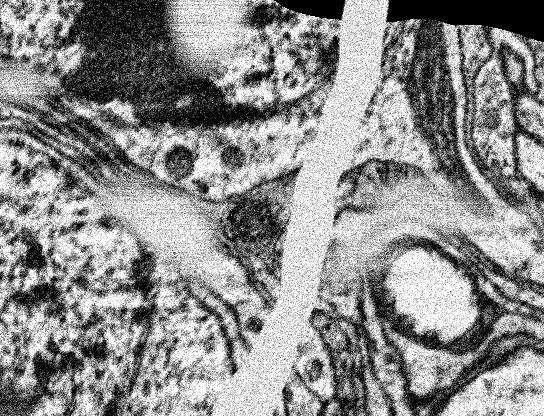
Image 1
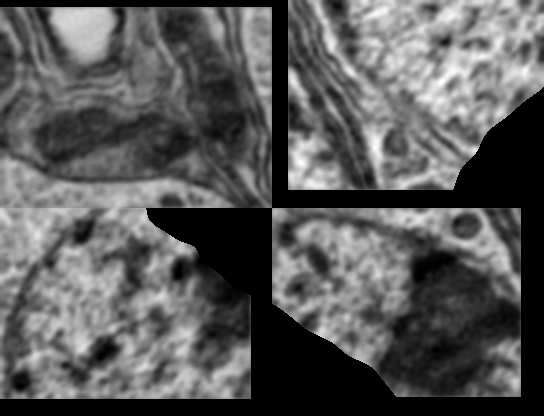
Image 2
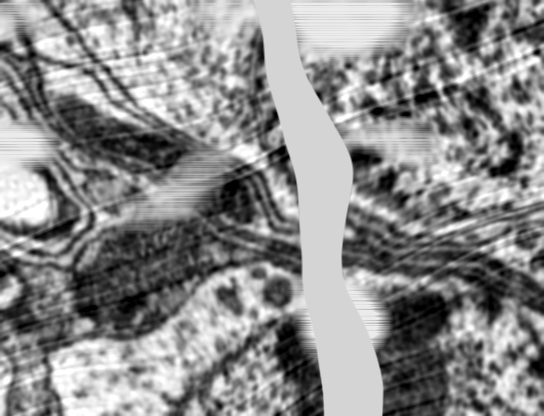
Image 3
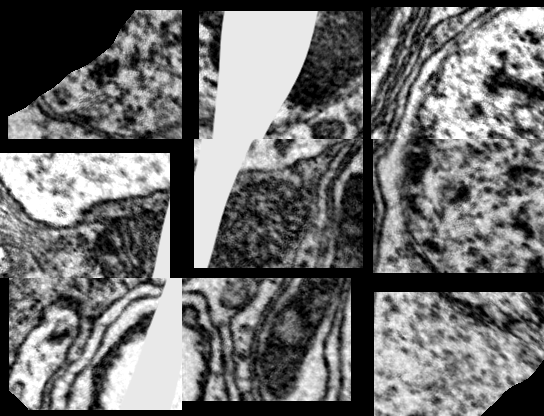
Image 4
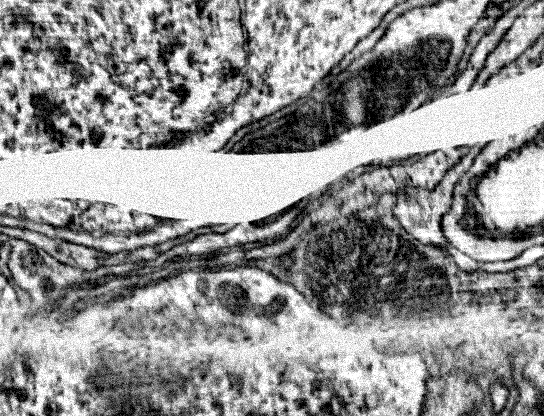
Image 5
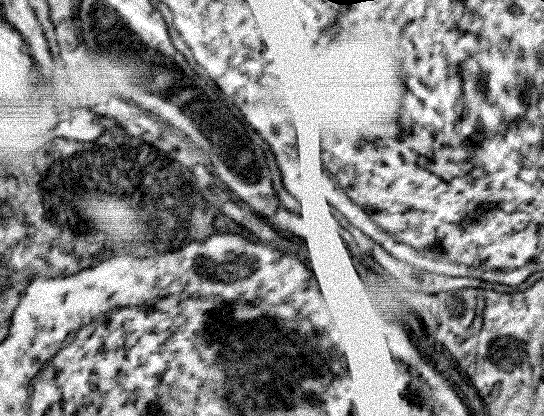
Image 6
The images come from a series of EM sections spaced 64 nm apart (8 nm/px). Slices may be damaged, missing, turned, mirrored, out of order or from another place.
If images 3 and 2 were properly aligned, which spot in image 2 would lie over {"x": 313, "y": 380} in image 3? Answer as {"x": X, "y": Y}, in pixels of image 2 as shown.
{"x": 427, "y": 316}

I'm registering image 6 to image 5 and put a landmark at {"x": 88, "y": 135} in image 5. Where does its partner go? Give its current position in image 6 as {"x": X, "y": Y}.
{"x": 437, "y": 215}

